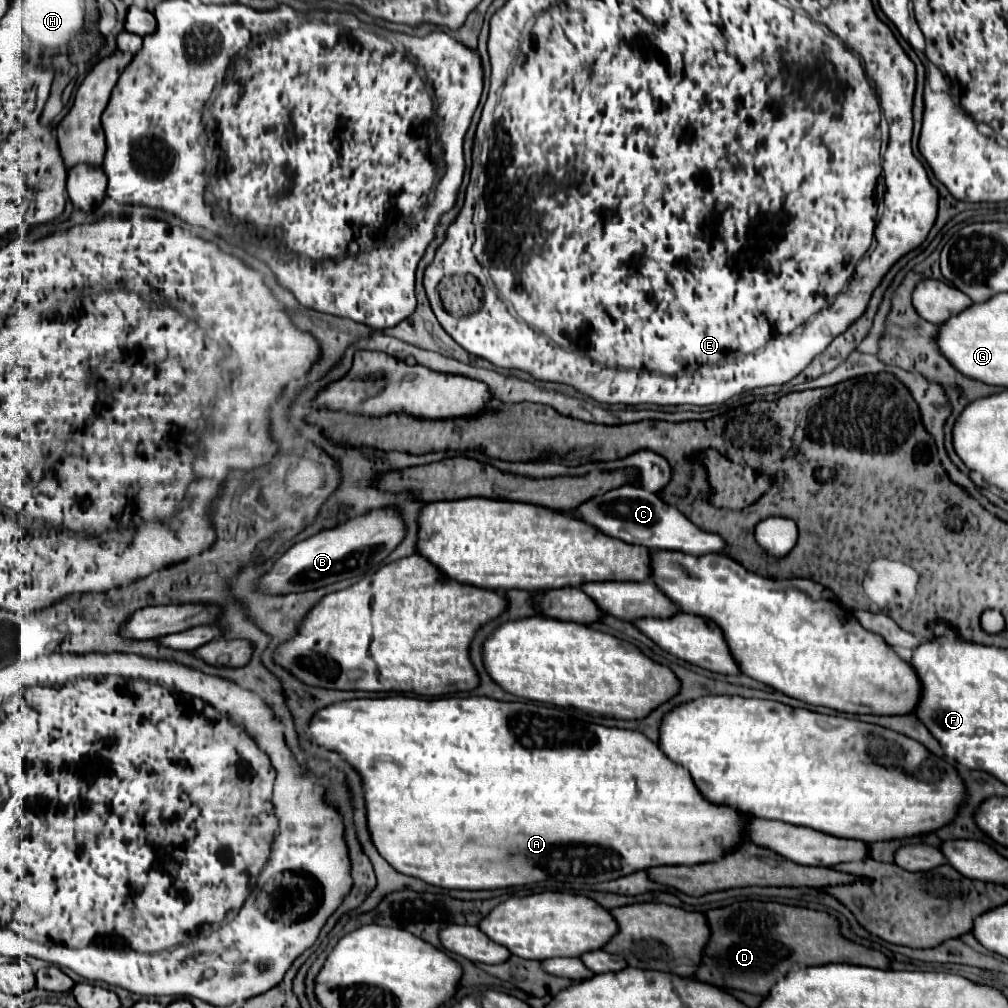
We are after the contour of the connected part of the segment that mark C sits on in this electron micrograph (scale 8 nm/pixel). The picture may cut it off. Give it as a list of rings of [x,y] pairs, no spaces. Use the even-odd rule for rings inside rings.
[[[624,485],[624,487],[612,489],[606,495],[600,495],[582,503],[572,513],[576,519],[596,525],[606,535],[612,535],[632,545],[644,545],[648,549],[668,549],[668,551],[682,551],[692,555],[726,551],[726,541],[722,537],[718,537],[716,533],[698,529],[676,507],[664,503],[656,493],[650,493],[636,485]]]

